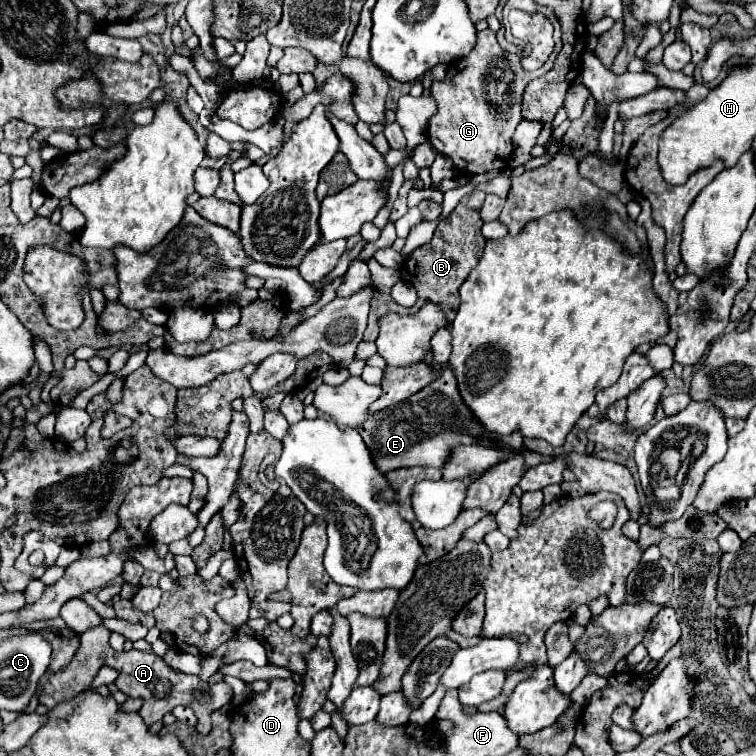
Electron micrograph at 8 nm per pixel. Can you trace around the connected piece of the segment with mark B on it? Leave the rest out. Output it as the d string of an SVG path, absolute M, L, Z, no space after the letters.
M475 194L475 198L461 198L459 204L455 206L455 210L449 214L449 216L443 216L437 224L437 230L435 230L435 236L429 244L417 248L411 258L405 262L405 266L401 266L401 276L403 280L411 282L415 288L417 288L417 304L413 308L404 308L397 306L393 298L377 292L375 294L375 300L371 302L371 312L369 312L369 326L367 326L367 332L365 332L365 340L375 340L377 338L377 328L379 328L379 318L385 316L387 312L397 312L397 314L407 314L407 312L419 312L419 308L425 304L425 300L437 304L447 322L451 324L455 314L457 314L457 308L459 308L459 288L461 284L467 280L469 272L477 266L481 254L483 254L483 246L487 244L487 238L481 236L481 226L483 226L483 220L481 220L481 206L483 206L483 198L485 194Z

